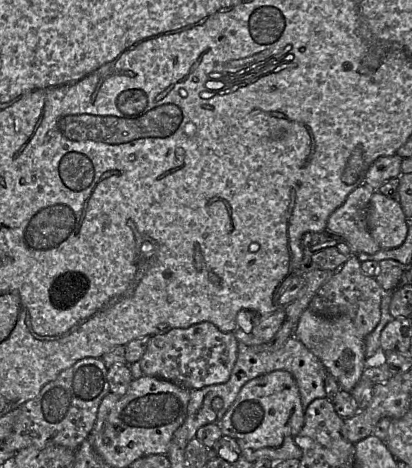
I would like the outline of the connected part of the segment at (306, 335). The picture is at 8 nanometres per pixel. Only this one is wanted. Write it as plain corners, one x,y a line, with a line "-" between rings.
308,307
299,318
294,336
321,360
327,372
338,382
340,389
351,392
359,383
367,366
365,337
360,335
349,316
323,316

